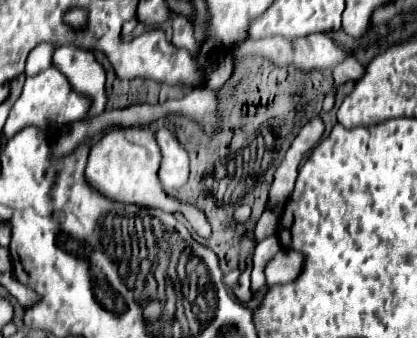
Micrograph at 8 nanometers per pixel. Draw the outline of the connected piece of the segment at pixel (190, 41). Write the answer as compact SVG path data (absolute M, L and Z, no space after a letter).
M182 16L173 19L173 38L172 42L177 48L187 49L191 55L199 55L200 47L194 37L193 24Z

